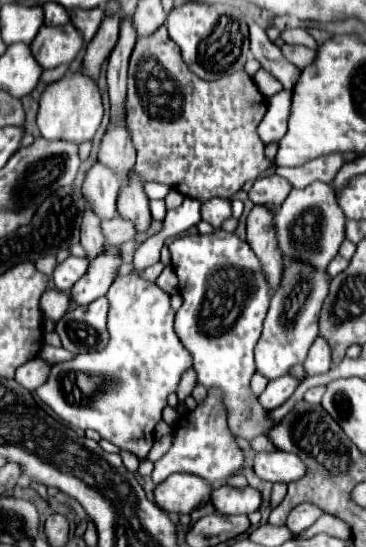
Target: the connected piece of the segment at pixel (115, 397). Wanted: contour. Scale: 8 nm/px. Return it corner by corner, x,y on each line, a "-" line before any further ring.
135,273
123,275
113,281
107,299
107,347
51,365
47,381
35,393
61,419
83,431
93,429
119,449
145,459
167,397
177,391
183,373
191,369
191,355
173,331
175,311
169,305
169,295
155,283
147,283

